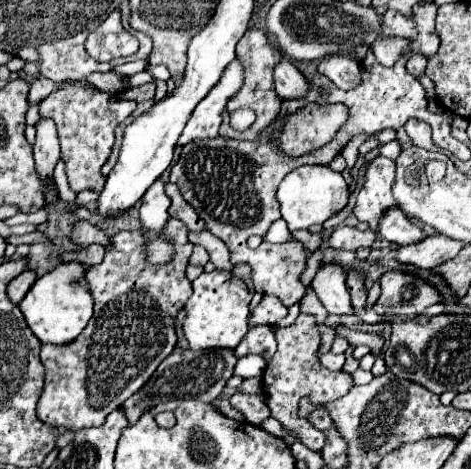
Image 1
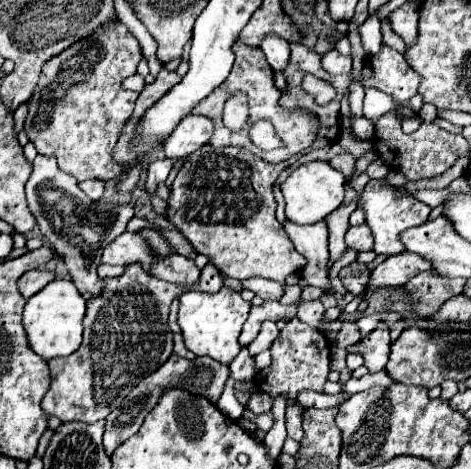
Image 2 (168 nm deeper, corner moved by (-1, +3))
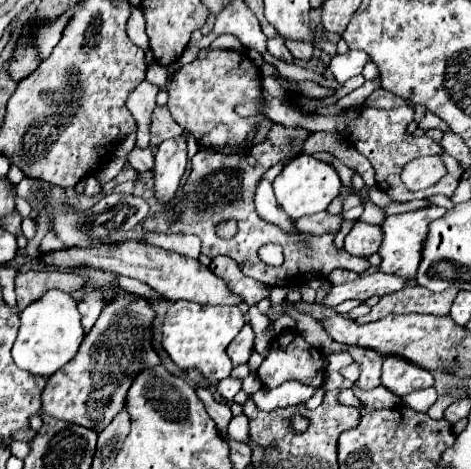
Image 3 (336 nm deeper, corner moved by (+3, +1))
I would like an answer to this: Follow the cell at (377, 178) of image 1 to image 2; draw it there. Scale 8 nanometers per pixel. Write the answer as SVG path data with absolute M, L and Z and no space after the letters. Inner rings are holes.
M382 183L380 189L366 185L364 193L360 195L358 207L362 207L366 211L366 223L372 229L372 235L374 235L374 251L382 253L382 255L402 253L404 245L400 241L400 233L410 229L410 227L426 223L428 217L430 217L430 211L432 211L428 205L424 205L424 203L420 203L420 201L408 197L408 195L398 193L394 187L388 187L384 183Z

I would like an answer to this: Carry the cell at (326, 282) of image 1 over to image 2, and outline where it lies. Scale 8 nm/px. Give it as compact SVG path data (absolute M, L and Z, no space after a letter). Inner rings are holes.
M284 221L284 231L294 243L296 251L306 257L308 265L302 271L302 277L308 285L322 287L326 293L332 293L330 277L328 277L328 229L326 223L312 223L312 225L296 225L292 221Z

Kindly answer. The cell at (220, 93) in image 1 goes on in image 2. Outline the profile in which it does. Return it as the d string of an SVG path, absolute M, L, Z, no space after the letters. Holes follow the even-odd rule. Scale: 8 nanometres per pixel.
M186 115L180 125L164 143L164 153L168 159L182 159L192 155L198 147L206 145L212 135L212 121L200 115Z

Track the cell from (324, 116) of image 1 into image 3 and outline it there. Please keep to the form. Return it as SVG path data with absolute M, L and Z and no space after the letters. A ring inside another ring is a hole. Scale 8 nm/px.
M212 49L204 59L194 59L192 63L184 65L174 81L168 85L168 109L174 117L174 121L188 133L192 133L202 147L210 149L240 149L246 151L246 133L250 127L258 125L258 137L254 143L264 143L270 123L268 119L248 119L240 117L234 107L240 103L248 103L258 97L258 87L262 79L260 69L254 65L254 61L238 51L226 51L226 49Z

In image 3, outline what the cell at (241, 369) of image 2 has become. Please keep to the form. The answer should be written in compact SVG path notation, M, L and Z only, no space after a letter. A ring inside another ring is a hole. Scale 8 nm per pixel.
M226 377L226 379L218 381L218 393L220 393L224 399L228 399L228 401L232 401L232 397L234 397L240 389L242 389L242 379Z

